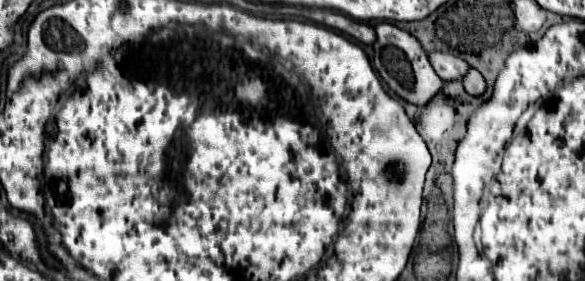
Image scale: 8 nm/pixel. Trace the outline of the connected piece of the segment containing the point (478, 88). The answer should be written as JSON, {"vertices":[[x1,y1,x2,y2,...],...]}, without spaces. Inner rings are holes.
{"vertices":[[470,69,468,75,466,75,466,79,462,83,464,83,464,89,470,95,474,95,474,97,484,95,484,91,486,91,486,81,484,81,484,77,476,69]]}

